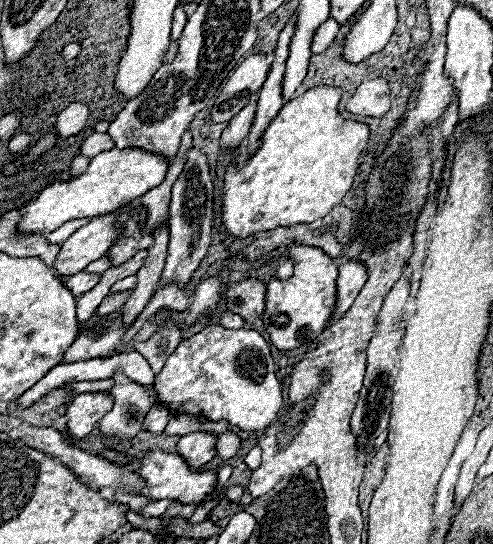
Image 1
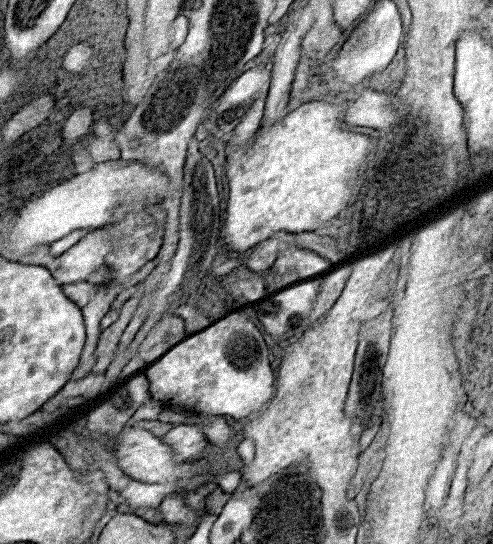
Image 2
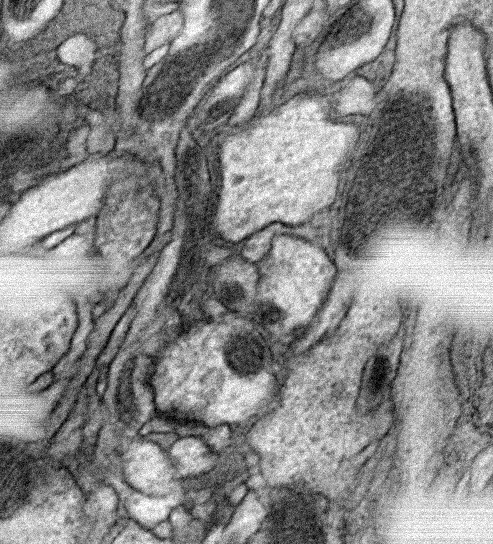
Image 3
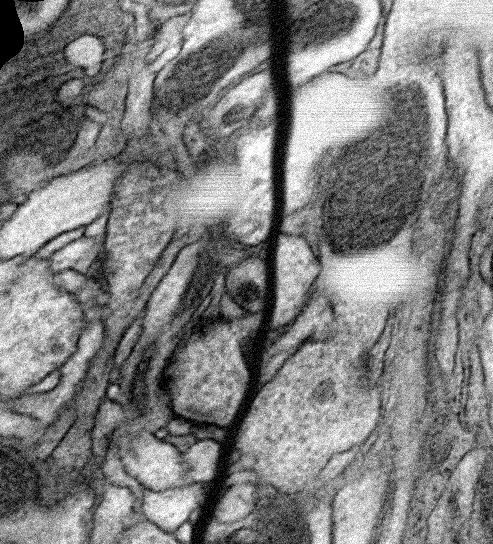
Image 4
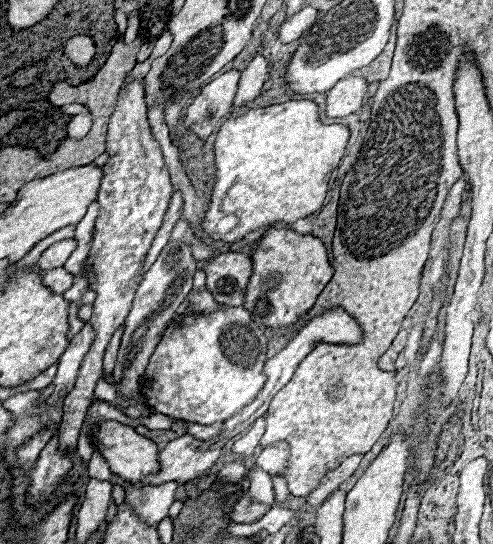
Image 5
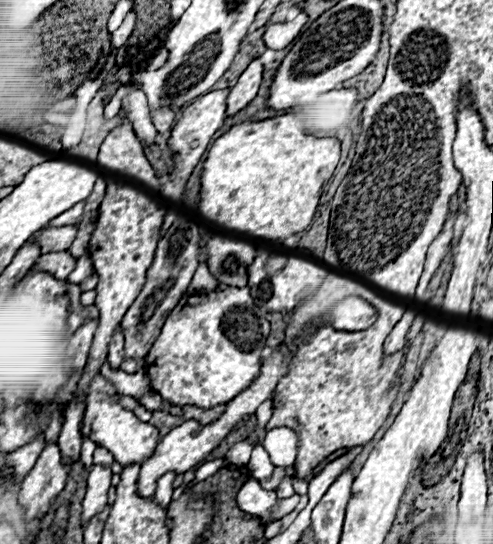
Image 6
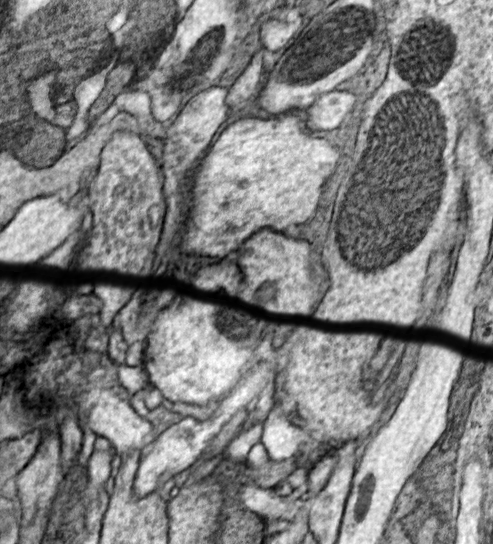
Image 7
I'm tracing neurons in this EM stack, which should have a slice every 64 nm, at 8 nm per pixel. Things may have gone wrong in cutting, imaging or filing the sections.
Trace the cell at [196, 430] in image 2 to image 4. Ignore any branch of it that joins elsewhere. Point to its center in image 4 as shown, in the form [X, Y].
[207, 464]

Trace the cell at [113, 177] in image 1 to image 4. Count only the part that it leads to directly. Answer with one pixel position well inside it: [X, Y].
[67, 203]

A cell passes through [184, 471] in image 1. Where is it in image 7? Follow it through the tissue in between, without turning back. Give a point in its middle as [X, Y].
[90, 383]

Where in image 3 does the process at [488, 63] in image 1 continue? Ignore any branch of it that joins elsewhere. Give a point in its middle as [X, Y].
[480, 124]

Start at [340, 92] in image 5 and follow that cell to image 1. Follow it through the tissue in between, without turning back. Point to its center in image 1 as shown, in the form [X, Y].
[373, 99]

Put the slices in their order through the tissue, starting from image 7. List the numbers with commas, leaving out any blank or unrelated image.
7, 6, 5, 4, 3, 2, 1

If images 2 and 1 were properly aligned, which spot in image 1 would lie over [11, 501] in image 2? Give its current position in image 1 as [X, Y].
[22, 520]

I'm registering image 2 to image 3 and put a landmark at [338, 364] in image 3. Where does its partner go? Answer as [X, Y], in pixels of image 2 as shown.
[330, 350]

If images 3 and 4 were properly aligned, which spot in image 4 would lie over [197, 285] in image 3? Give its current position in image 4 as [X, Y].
[216, 288]

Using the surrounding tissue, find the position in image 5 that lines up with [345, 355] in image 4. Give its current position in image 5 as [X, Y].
[358, 357]

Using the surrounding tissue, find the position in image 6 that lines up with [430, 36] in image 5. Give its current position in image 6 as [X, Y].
[425, 48]

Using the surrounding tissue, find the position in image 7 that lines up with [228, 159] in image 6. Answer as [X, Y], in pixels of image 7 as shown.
[233, 153]

